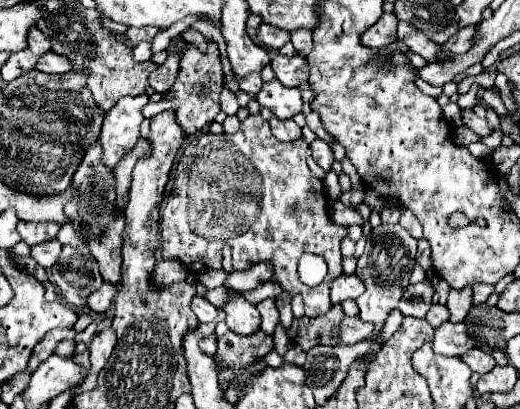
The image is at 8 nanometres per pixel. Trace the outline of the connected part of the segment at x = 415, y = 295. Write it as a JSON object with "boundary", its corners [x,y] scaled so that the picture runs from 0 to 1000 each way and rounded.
{"boundary":[[[819,687],[785,697],[785,702],[777,707],[777,721],[769,726],[765,756],[769,756],[777,770],[819,775],[827,746],[831,746],[831,721],[835,721],[835,707],[831,707],[831,697],[823,697]]]}

